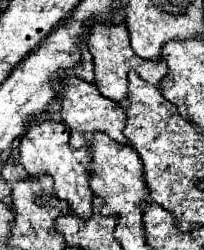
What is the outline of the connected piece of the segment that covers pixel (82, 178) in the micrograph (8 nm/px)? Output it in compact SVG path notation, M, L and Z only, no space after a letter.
M51 120L31 122L27 132L21 138L19 152L21 152L21 162L31 178L41 178L43 174L51 176L55 180L57 198L63 202L69 202L69 208L77 216L83 216L83 220L87 220L91 216L91 206L93 206L93 192L89 186L91 154L87 148L83 148L83 150L71 148L69 130L65 124L57 124Z

